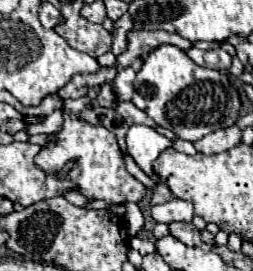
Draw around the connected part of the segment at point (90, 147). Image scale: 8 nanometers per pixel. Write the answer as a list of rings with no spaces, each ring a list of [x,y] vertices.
[[[65,112],[63,130],[55,134],[57,144],[47,144],[45,150],[37,154],[37,166],[47,170],[49,174],[59,174],[67,162],[75,162],[77,166],[65,174],[65,178],[73,180],[79,186],[79,192],[87,198],[99,198],[109,204],[123,204],[127,200],[139,202],[145,196],[145,186],[135,180],[121,160],[121,150],[115,134],[111,134],[103,126],[91,126],[83,120],[75,120]]]

